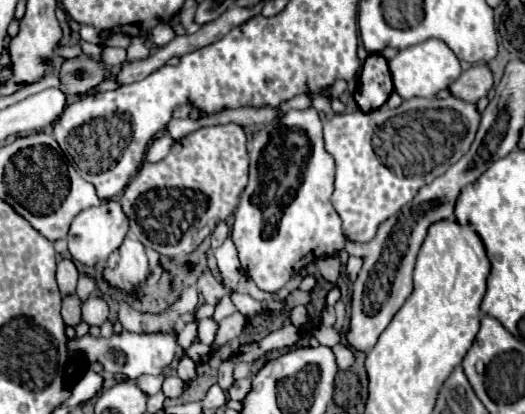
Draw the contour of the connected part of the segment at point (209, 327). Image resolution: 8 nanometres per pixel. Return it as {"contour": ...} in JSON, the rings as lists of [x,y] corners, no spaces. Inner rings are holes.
{"contour":[[[204,305],[198,309],[198,339],[206,345],[212,345],[214,341],[214,335],[216,335],[216,329],[218,329],[218,323],[212,319],[212,311],[214,307],[212,305]]]}

